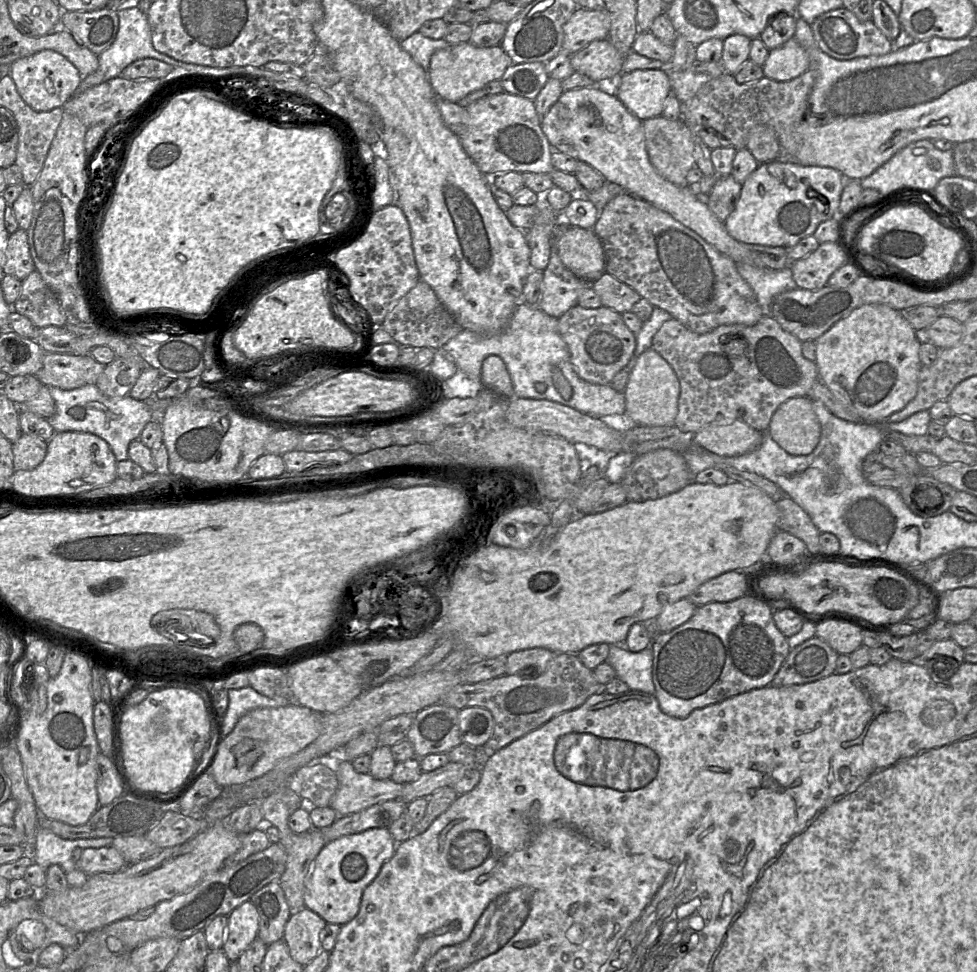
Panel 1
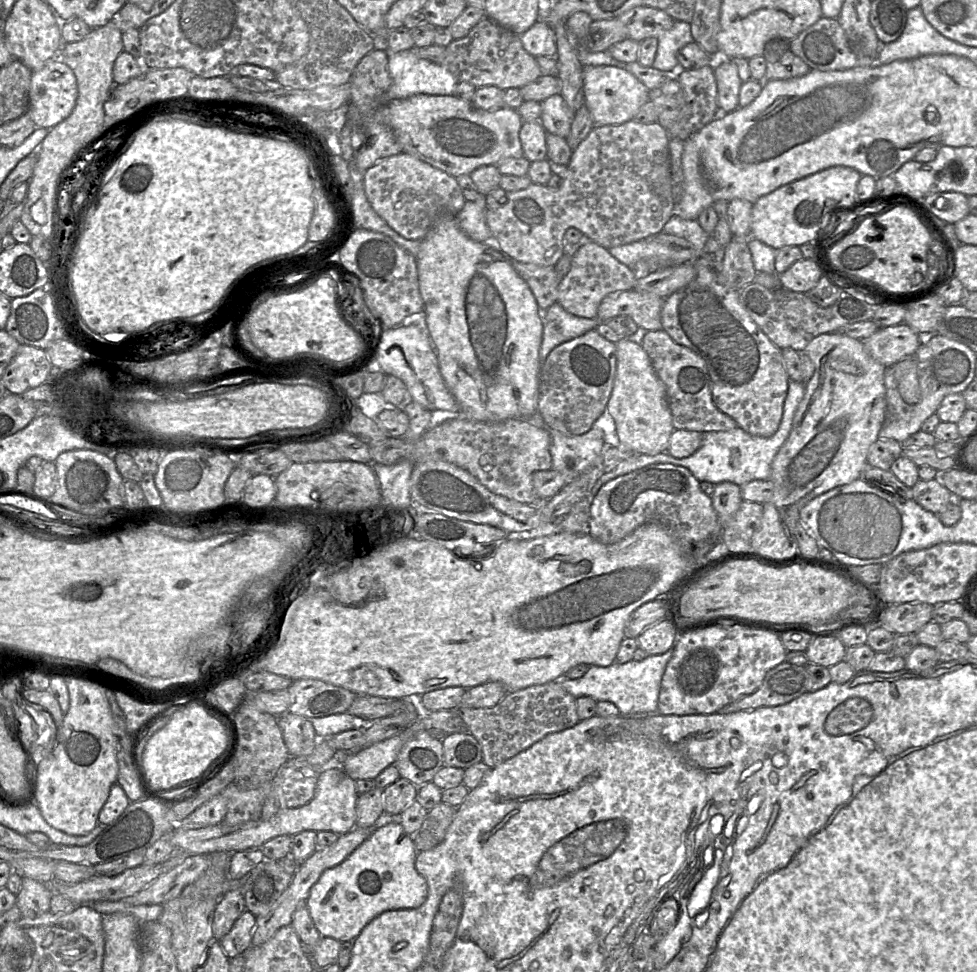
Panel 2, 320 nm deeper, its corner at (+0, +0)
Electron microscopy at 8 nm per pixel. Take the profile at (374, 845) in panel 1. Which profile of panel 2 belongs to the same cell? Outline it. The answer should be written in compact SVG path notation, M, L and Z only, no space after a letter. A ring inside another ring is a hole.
M384 816L372 834L339 865L325 870L312 886L306 906L322 937L340 942L352 942L374 918L388 910L413 909L422 906L428 896L426 879L417 871L415 861L419 852L412 837L396 817Z

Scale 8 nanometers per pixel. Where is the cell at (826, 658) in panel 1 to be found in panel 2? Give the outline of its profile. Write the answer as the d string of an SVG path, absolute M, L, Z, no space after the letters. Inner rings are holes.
M784 661L768 671L755 692L725 705L717 712L733 713L762 706L778 706L805 692L808 692L808 673L805 666Z

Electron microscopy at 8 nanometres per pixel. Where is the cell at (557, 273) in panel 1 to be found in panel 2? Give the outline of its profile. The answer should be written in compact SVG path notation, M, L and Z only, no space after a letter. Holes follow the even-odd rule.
M584 240L574 247L571 268L558 286L557 303L572 315L596 318L599 304L604 297L616 291L633 289L637 280L633 270L619 262L608 249L595 242Z

